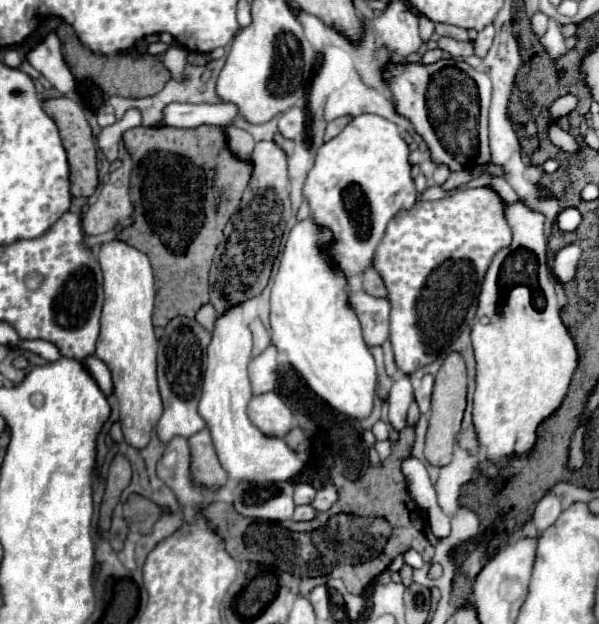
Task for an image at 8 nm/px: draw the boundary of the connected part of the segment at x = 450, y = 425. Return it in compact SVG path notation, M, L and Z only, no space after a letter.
M451 353L443 361L443 365L435 377L433 401L431 401L431 419L429 419L429 429L427 429L427 437L425 437L425 459L435 467L447 465L453 457L455 435L459 433L463 411L465 411L465 393L467 393L465 361L459 353Z

